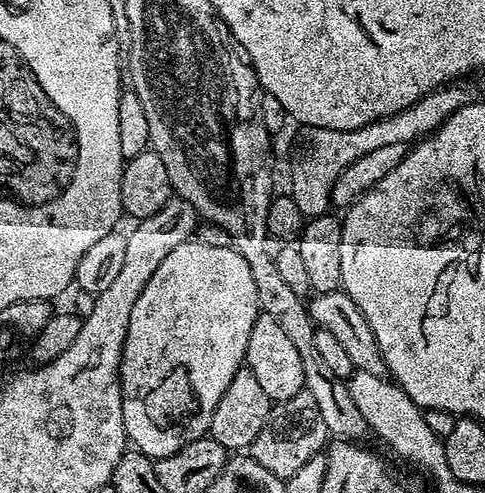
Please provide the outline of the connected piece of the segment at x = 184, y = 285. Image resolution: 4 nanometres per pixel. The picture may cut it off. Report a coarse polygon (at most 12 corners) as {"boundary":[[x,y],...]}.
{"boundary":[[191,238],[132,306],[126,439],[209,433],[259,314],[233,246]]}

